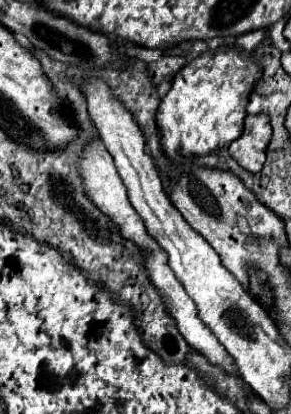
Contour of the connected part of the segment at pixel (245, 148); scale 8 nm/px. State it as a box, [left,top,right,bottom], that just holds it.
[229,113,271,173]

